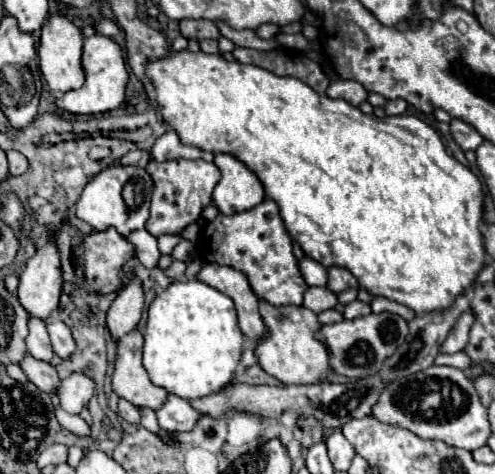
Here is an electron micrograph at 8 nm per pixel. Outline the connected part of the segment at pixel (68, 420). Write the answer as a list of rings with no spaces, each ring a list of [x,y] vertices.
[[[57,408],[57,420],[63,428],[71,430],[75,436],[87,436],[91,430],[87,426],[87,422],[81,418],[81,416],[73,416],[73,414],[67,414],[63,408]]]

